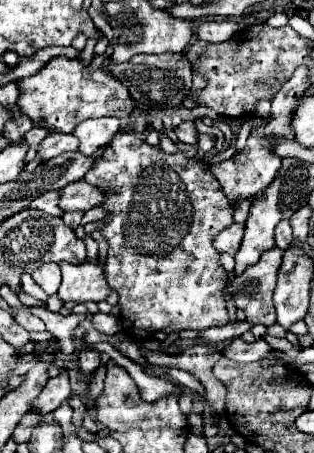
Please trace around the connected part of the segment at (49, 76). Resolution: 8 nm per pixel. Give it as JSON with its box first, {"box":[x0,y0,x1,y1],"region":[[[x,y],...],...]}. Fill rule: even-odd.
{"box":[18,57,134,133],"region":[[[54,57],[36,75],[18,79],[18,93],[18,113],[30,117],[34,125],[46,131],[72,133],[82,119],[104,115],[126,117],[134,109],[128,89],[118,79],[108,77],[100,69],[92,71],[90,67],[82,67],[78,59],[66,57]]]}

